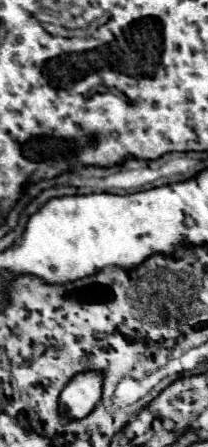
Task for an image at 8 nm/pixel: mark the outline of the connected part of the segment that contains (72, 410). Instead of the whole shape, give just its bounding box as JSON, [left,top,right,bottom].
[61,373,101,421]

